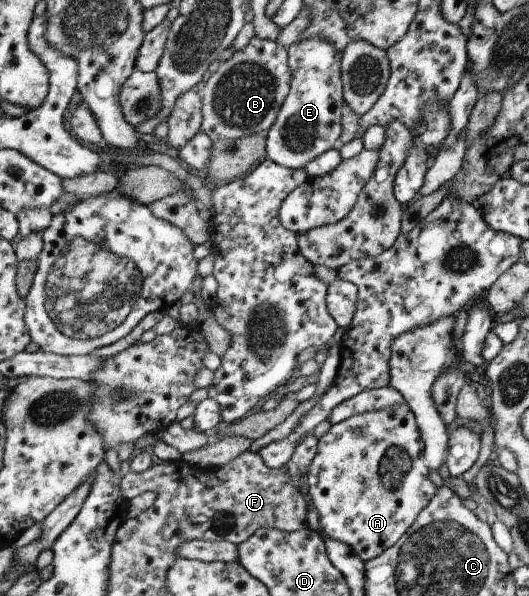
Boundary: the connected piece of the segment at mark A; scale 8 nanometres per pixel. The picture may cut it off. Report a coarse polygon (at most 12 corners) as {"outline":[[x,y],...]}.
{"outline":[[408,403],[321,436],[324,538],[368,563],[440,487]]}

